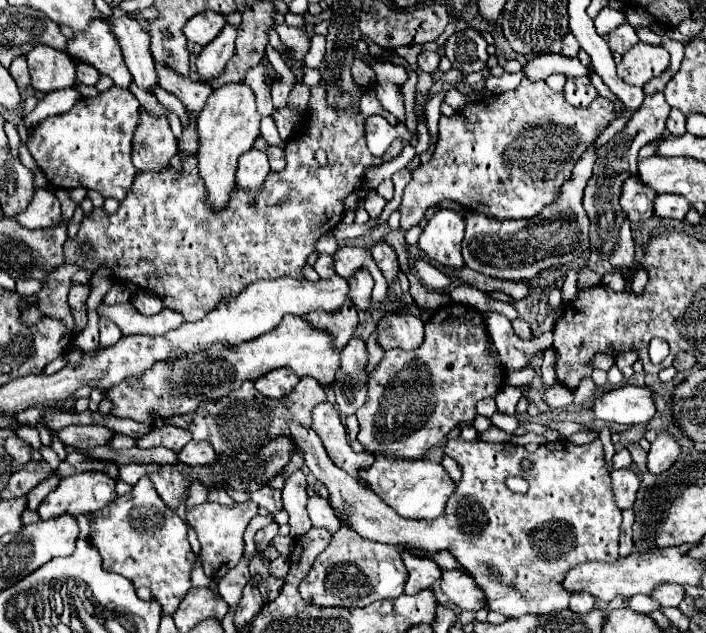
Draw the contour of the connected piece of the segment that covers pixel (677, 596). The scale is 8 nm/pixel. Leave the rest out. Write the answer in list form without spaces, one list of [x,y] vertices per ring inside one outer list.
[[[664,584],[664,588],[660,588],[652,594],[652,598],[656,598],[662,606],[676,606],[676,608],[684,600],[684,596],[686,596],[686,592],[678,584]]]

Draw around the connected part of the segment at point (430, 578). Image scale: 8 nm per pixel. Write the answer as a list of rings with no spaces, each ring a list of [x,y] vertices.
[[[402,550],[402,560],[404,560],[404,566],[408,568],[408,582],[404,588],[406,594],[416,594],[424,588],[430,588],[440,578],[440,568],[430,558],[414,556],[412,552]]]

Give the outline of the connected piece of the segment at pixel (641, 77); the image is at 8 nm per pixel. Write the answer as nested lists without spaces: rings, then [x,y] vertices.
[[[638,42],[624,54],[622,62],[618,64],[618,76],[632,86],[644,86],[652,78],[660,76],[668,66],[670,54],[662,46]]]

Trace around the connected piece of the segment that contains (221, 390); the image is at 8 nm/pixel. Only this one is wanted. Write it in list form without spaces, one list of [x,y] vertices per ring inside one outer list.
[[[284,316],[272,332],[266,332],[260,340],[252,340],[252,344],[240,344],[236,352],[228,352],[228,348],[212,348],[212,352],[192,356],[192,360],[168,360],[168,364],[158,364],[156,368],[150,368],[142,380],[124,380],[124,384],[118,384],[108,392],[114,402],[112,414],[154,424],[154,418],[150,416],[152,412],[158,412],[160,418],[194,412],[204,400],[226,396],[240,388],[242,382],[256,380],[282,366],[292,368],[300,378],[312,376],[320,384],[332,384],[340,368],[340,350],[334,346],[334,338],[326,330],[314,328],[300,316]]]

